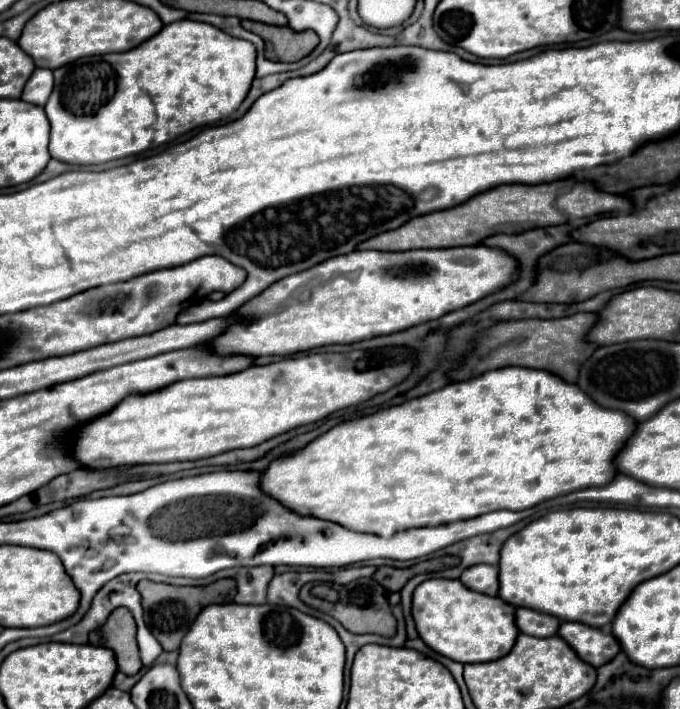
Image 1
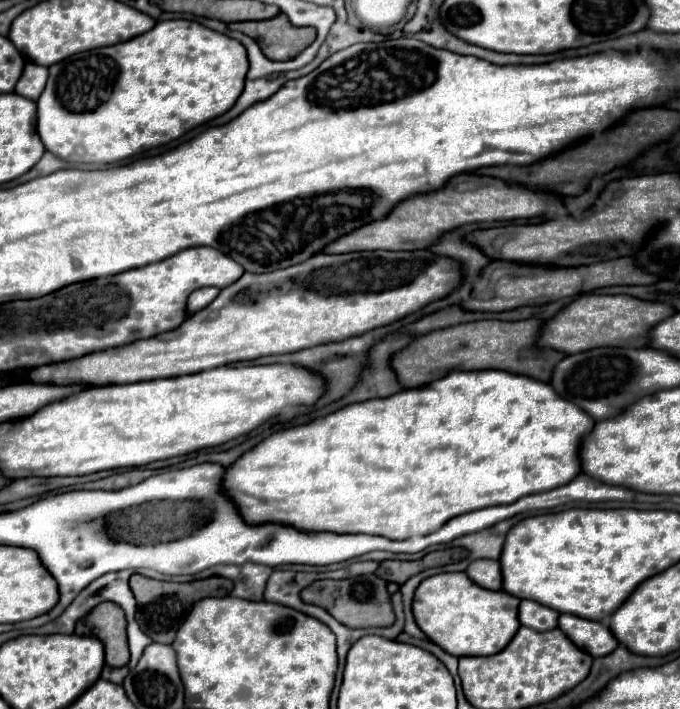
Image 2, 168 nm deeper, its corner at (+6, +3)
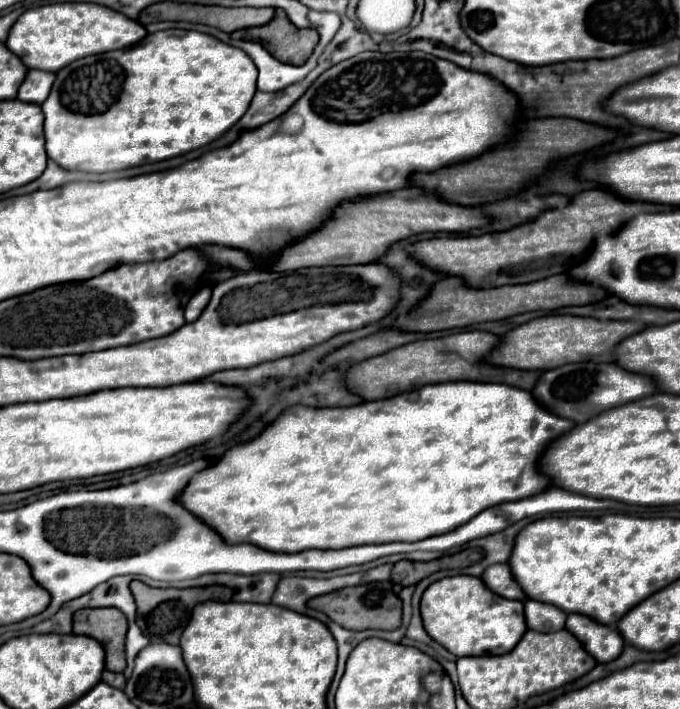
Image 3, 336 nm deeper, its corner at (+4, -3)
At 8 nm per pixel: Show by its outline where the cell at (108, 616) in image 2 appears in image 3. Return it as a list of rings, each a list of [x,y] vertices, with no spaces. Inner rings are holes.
[[[81,608],[73,614],[73,632],[101,642],[105,648],[105,668],[123,672],[127,618],[117,608]]]

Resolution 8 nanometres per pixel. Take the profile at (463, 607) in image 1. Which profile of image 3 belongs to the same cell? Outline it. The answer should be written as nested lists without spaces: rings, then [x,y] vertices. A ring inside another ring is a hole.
[[[449,576],[431,584],[421,600],[421,616],[427,634],[455,656],[507,654],[527,632],[523,602],[493,594],[475,576]]]

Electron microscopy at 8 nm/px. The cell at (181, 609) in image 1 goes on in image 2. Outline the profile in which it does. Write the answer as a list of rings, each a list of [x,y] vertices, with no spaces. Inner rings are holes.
[[[133,574],[129,580],[129,586],[137,600],[137,614],[135,614],[137,624],[147,636],[153,638],[153,642],[161,642],[161,644],[171,644],[175,640],[177,628],[181,626],[181,622],[185,620],[185,616],[189,614],[195,602],[207,596],[227,596],[233,590],[233,582],[219,576],[177,584],[177,582],[159,582],[159,580],[145,578],[141,574]]]

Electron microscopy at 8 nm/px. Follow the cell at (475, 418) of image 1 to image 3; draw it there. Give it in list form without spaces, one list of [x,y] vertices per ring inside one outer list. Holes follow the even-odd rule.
[[[447,382],[447,384],[429,384],[417,390],[403,392],[399,396],[391,396],[387,400],[373,400],[361,402],[355,406],[335,406],[335,408],[311,408],[311,406],[291,406],[283,410],[259,436],[249,442],[231,446],[217,464],[201,470],[187,482],[187,486],[179,494],[179,504],[185,510],[191,510],[201,522],[207,522],[223,542],[239,544],[247,542],[265,550],[275,552],[303,552],[307,548],[325,548],[325,550],[339,550],[355,544],[383,544],[383,542],[417,542],[429,536],[447,534],[463,522],[469,522],[475,514],[491,508],[499,502],[513,502],[519,498],[527,498],[539,494],[549,486],[549,478],[543,476],[537,468],[539,456],[545,450],[545,444],[561,436],[563,432],[571,430],[575,424],[571,420],[559,418],[547,412],[543,406],[535,402],[531,392],[509,386],[509,384],[483,384],[483,382]]]

